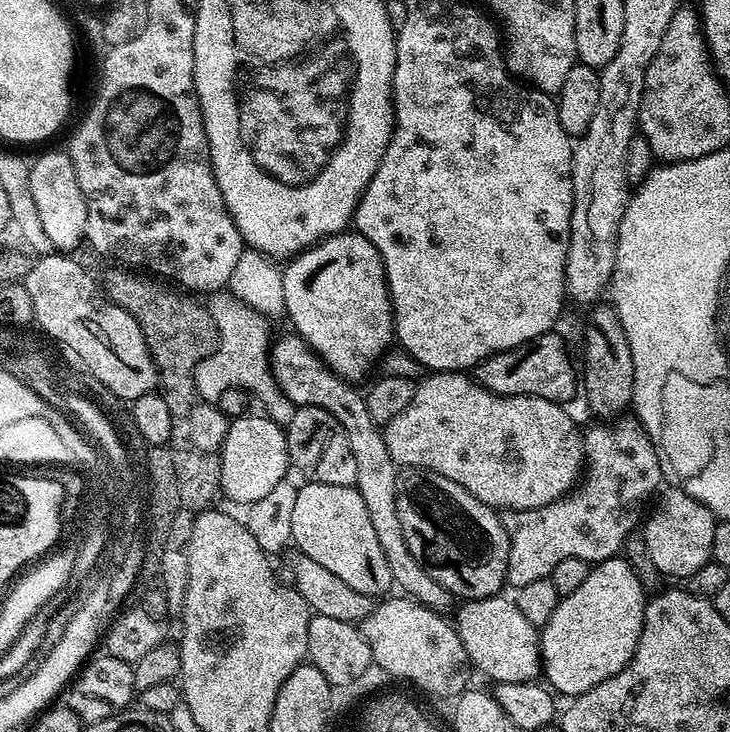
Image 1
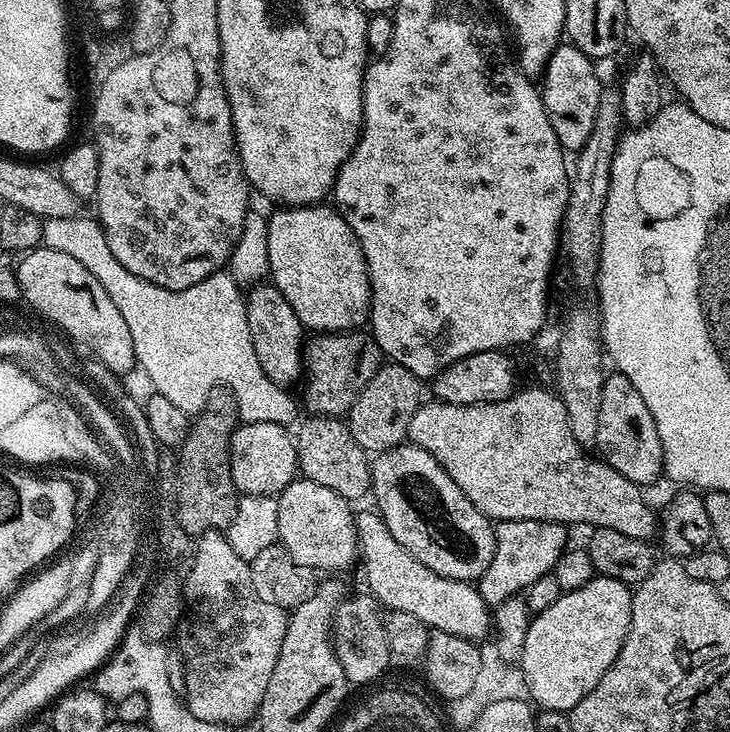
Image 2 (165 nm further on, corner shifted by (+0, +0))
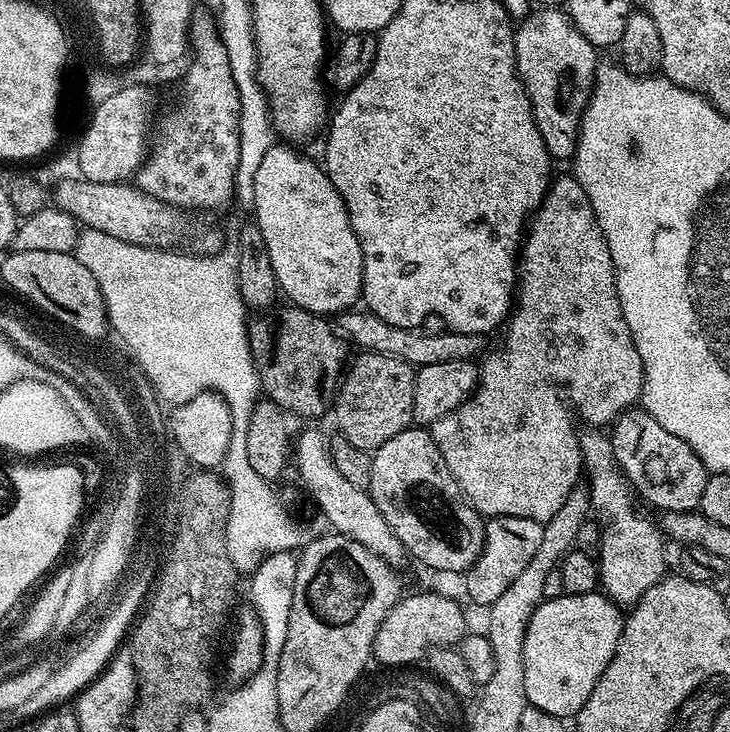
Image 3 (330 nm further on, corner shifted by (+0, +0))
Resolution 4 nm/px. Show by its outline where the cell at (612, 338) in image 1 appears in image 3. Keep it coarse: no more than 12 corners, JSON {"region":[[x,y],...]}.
{"region":[[643,407],[610,428],[641,501],[694,512],[708,467]]}

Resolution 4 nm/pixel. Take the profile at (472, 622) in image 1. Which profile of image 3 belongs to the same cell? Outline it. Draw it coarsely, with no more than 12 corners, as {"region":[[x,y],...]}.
{"region":[[295,437],[294,471],[327,527],[406,560],[402,542],[365,489],[334,466],[329,437]]}

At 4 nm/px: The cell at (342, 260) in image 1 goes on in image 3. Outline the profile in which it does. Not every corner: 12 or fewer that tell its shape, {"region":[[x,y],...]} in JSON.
{"region":[[273,146],[254,179],[279,291],[357,307],[362,246],[328,173]]}

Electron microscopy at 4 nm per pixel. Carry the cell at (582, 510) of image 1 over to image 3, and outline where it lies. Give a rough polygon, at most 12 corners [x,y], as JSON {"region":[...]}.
{"region":[[485,519],[469,598],[498,602],[542,543],[539,520]]}

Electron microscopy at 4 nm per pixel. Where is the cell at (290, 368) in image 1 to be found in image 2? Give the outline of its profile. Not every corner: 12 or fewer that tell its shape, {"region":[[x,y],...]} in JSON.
{"region":[[271,282],[246,296],[250,342],[270,382],[302,372],[306,329]]}

